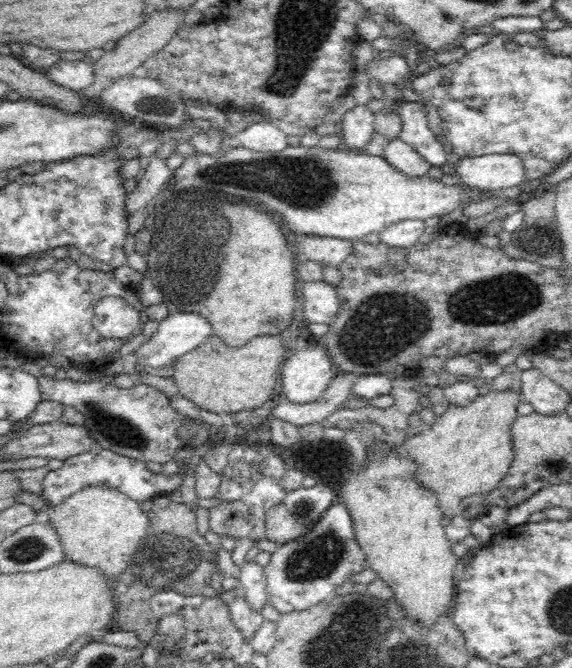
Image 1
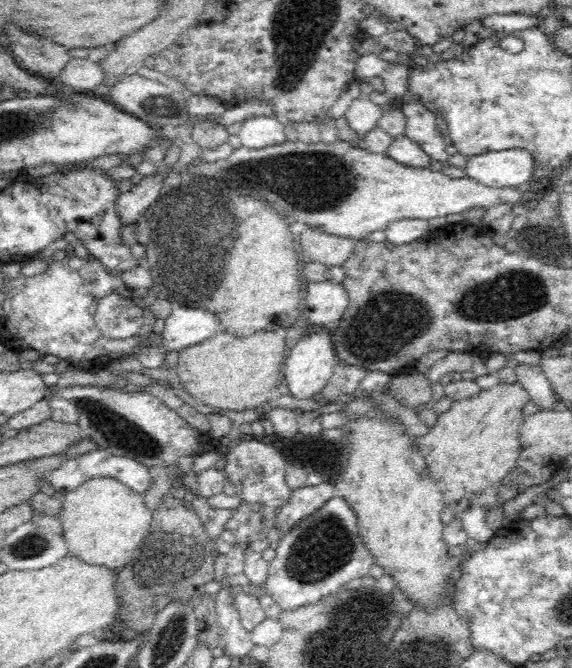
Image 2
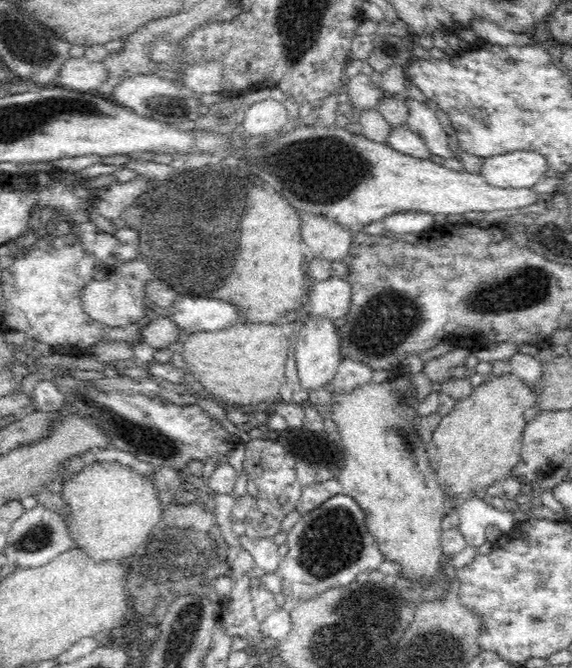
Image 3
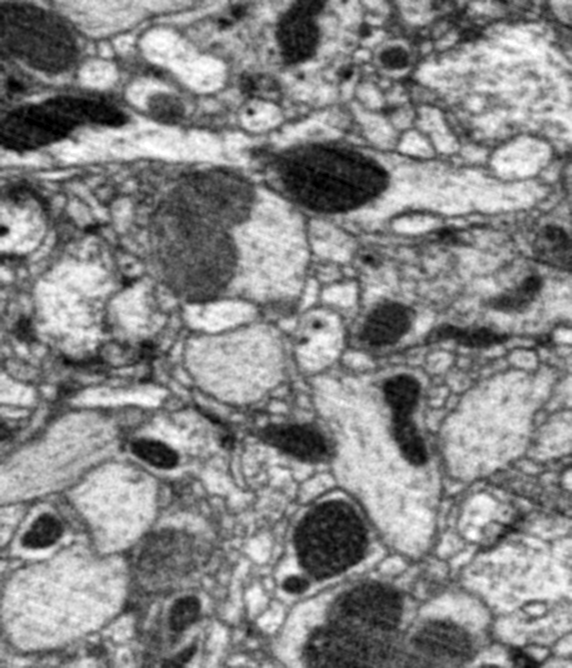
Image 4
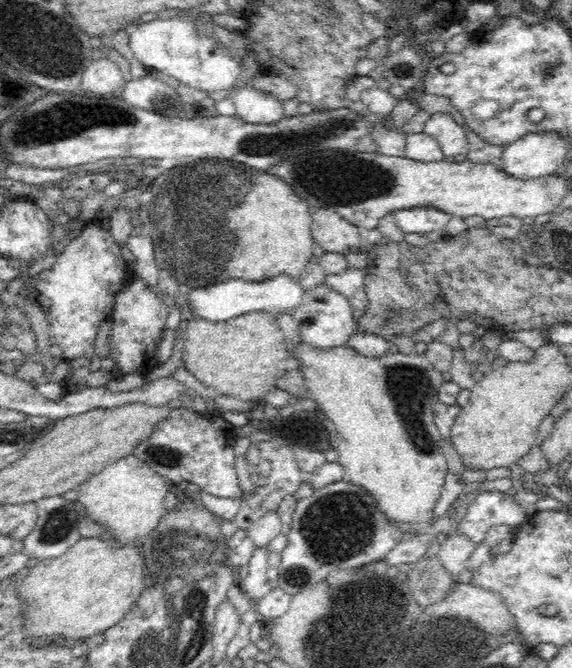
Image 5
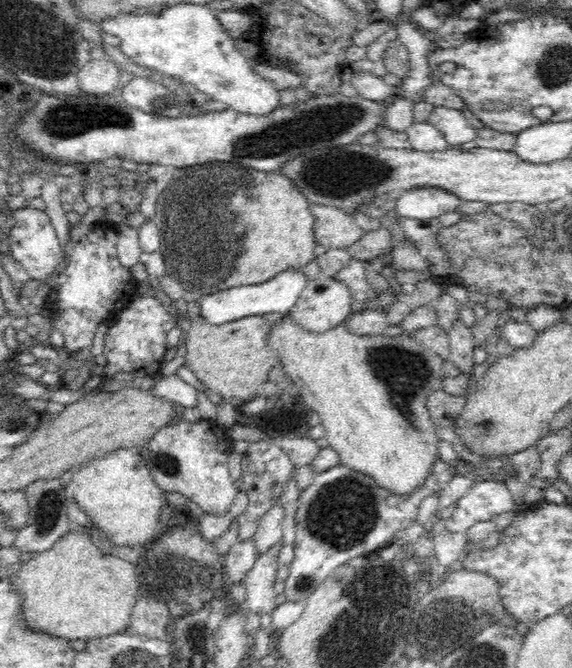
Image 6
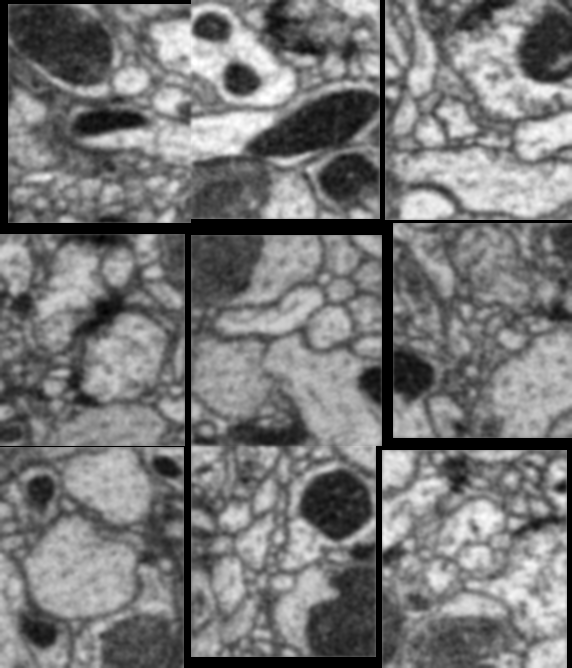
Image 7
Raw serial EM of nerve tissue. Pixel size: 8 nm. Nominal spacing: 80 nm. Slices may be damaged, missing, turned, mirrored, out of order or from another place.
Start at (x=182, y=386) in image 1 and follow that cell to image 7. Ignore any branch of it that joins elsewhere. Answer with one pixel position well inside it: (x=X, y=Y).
(x=226, y=373)

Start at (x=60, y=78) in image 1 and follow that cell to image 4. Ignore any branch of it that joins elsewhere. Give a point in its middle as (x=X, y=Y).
(x=101, y=76)

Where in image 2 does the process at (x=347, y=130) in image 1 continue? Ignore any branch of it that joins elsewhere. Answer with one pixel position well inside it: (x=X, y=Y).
(x=363, y=114)

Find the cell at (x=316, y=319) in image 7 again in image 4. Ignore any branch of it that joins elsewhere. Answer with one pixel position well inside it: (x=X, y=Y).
(x=321, y=338)

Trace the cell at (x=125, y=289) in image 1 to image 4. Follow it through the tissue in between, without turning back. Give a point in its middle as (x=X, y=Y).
(x=71, y=298)

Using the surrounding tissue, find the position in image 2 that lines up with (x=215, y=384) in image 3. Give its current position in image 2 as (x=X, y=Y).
(x=207, y=389)

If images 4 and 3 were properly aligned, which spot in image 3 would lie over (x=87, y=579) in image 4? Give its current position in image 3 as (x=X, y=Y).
(x=90, y=579)

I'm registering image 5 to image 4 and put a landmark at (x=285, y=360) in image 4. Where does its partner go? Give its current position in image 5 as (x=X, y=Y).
(x=286, y=352)

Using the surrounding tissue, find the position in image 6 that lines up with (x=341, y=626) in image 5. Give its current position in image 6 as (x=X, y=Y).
(x=350, y=621)

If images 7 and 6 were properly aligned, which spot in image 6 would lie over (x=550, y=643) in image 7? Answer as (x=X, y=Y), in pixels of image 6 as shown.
(x=545, y=615)

